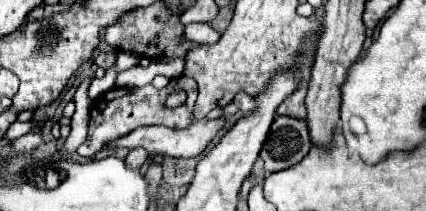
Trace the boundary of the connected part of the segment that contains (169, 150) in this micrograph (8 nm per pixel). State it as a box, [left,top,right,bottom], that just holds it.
[110,119,226,157]

